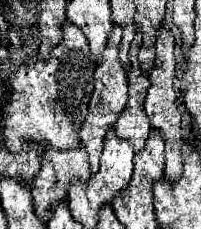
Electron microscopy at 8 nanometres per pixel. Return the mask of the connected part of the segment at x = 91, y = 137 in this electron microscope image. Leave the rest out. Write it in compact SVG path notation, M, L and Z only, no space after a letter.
M113 23L113 29L109 33L109 39L107 39L107 45L105 45L105 51L99 59L99 65L95 69L95 89L93 89L93 95L91 95L91 101L89 101L89 113L87 113L87 119L85 123L81 125L81 143L85 145L87 153L89 153L89 163L91 163L91 173L97 171L99 167L99 155L103 151L103 139L105 139L105 133L109 127L113 127L113 123L117 121L119 113L125 109L125 103L127 103L127 73L119 61L119 53L117 53L117 45L121 41L121 27Z

